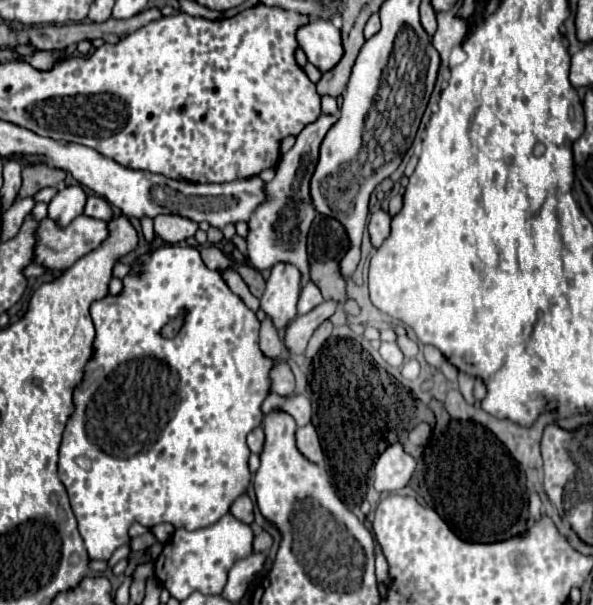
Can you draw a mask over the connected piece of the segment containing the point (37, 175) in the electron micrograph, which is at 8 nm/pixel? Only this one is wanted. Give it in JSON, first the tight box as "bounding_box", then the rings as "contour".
{"bounding_box":[20,162,66,198],"contour":[[[38,162],[38,164],[26,164],[24,170],[22,170],[20,198],[36,194],[36,190],[40,190],[44,186],[56,186],[58,182],[64,182],[64,176],[66,176],[64,170],[50,168],[46,164],[42,164],[42,162]]]}

